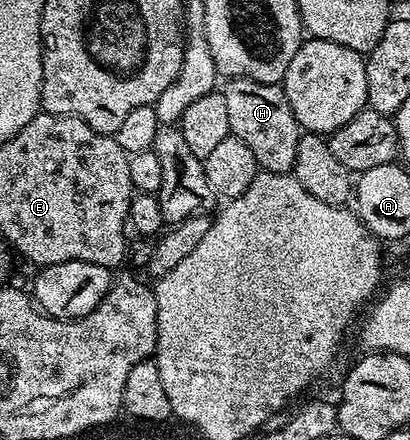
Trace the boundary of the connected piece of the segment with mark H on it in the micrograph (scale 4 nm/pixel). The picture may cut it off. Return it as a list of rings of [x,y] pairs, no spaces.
[[[234,78],[227,85],[222,93],[230,111],[231,137],[242,140],[242,144],[254,152],[254,160],[260,170],[291,174],[302,128],[290,108],[290,100],[286,100],[283,85],[271,86],[249,78]]]

